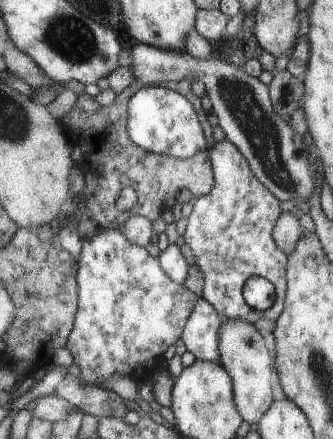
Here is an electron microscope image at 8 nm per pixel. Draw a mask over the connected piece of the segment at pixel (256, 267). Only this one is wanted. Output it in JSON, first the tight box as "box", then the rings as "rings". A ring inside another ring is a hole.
{"box":[182,139,290,364],"rings":[[[225,139],[223,142],[216,142],[209,149],[209,154],[214,164],[215,186],[208,195],[193,201],[194,208],[188,217],[184,233],[185,243],[191,248],[196,264],[204,273],[204,305],[193,311],[182,340],[186,350],[196,359],[222,364],[219,348],[222,318],[247,322],[255,322],[258,319],[276,321],[285,311],[290,255],[278,247],[273,236],[275,225],[283,213],[280,210],[281,199],[258,179],[241,149]],[[254,276],[268,279],[277,289],[276,301],[266,311],[250,307],[244,297],[244,286],[248,279]]]}

